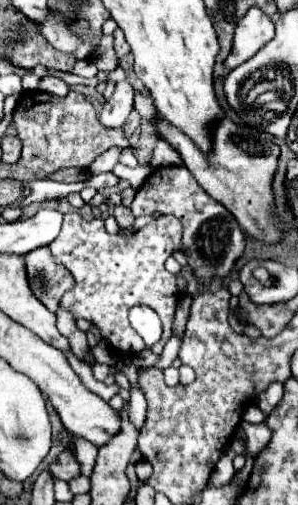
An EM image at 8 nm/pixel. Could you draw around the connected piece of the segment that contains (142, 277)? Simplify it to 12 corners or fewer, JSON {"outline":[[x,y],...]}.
{"outline":[[64,215],[48,245],[74,277],[60,307],[114,353],[146,345],[128,309],[150,305],[172,337],[182,225],[156,217],[130,239]]}

